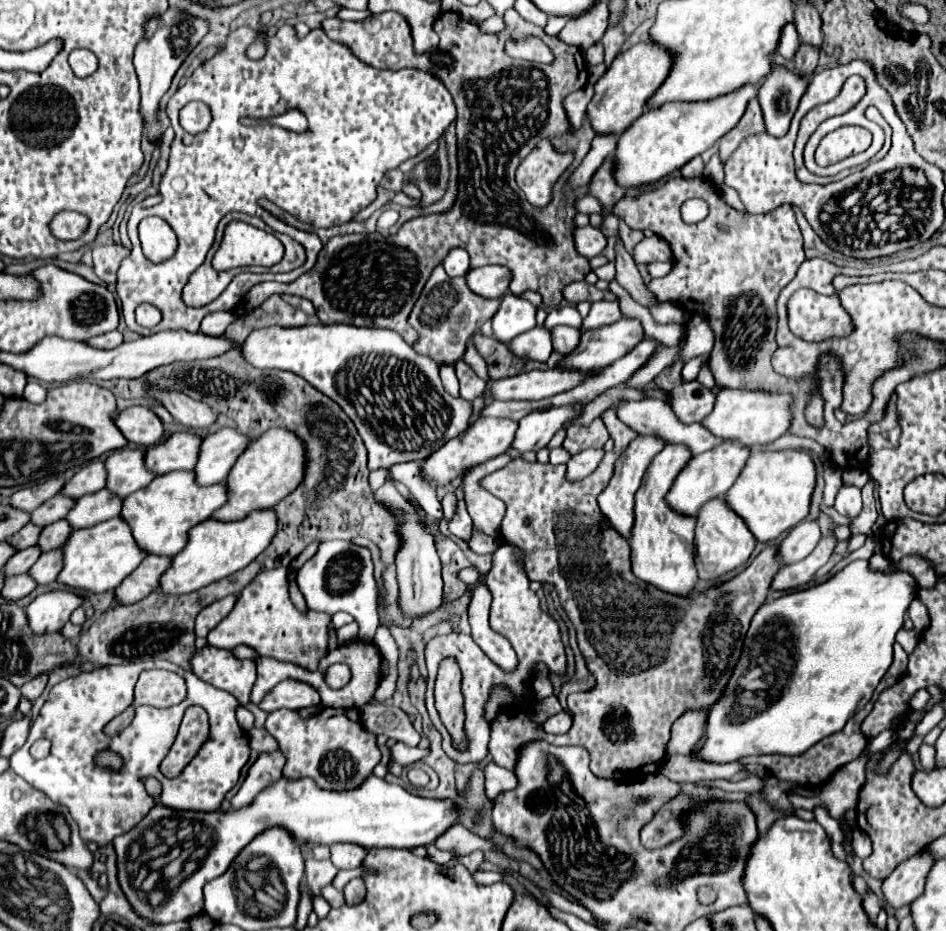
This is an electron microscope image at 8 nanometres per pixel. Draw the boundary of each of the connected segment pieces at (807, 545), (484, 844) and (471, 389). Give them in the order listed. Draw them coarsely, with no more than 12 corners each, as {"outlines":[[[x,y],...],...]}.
{"outlines":[[[819,522],[797,524],[779,544],[783,566],[799,562],[821,540]],[[453,824],[435,846],[457,858],[473,852],[497,852],[497,842],[479,838],[463,824]],[[463,360],[455,364],[461,398],[483,396],[485,382]]]}

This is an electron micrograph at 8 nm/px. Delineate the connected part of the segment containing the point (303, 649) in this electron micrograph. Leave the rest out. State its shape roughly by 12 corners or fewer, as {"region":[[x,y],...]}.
{"region":[[288,569],[255,576],[207,642],[317,670],[331,616],[299,612]]}

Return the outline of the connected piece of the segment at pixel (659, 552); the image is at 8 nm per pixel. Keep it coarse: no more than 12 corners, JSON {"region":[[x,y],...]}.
{"region":[[665,444],[635,494],[631,560],[637,578],[693,592],[695,518],[665,502],[691,460]]}

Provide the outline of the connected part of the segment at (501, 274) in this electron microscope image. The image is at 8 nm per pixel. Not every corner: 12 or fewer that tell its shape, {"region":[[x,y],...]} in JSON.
{"region":[[481,266],[467,284],[483,298],[501,298],[509,290],[507,266]]}

